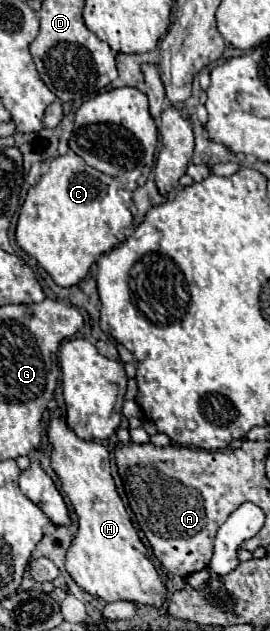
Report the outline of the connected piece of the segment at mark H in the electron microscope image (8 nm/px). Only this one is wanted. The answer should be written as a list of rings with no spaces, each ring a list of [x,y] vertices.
[[[56,415],[48,425],[48,441],[52,447],[50,465],[68,495],[76,515],[78,531],[66,553],[66,571],[70,577],[94,597],[104,601],[136,601],[138,605],[162,605],[166,587],[154,563],[146,557],[126,507],[116,491],[110,475],[110,455],[98,441],[80,439],[66,423],[64,415]]]

